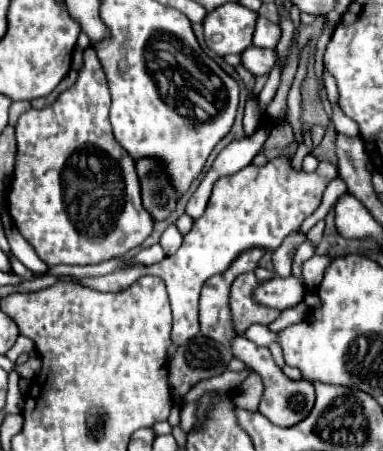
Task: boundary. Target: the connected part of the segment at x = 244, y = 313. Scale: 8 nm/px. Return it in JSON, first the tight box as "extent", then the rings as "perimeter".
{"extent":[230,273,280,335],"perimeter":[[[254,273],[240,275],[232,283],[230,309],[232,309],[232,321],[234,321],[234,327],[236,327],[238,335],[244,335],[244,331],[254,323],[270,325],[280,315],[280,311],[256,305],[252,301],[252,289],[256,285],[258,285],[258,279],[254,277]]]}

